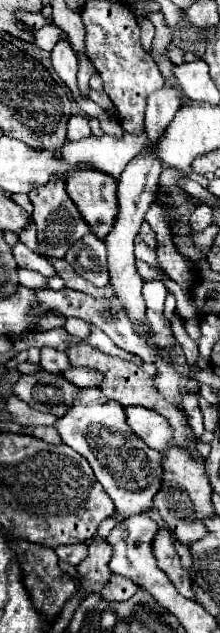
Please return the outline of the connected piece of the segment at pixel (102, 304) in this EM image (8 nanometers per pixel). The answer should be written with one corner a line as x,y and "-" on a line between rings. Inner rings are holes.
66,287
66,289
62,289
62,291
52,291
52,289
36,291
34,299
38,299
38,303
42,303
42,307
56,309
56,311
64,313
66,317
80,317
80,319
84,319
84,321
96,325
96,327
102,329
120,349
140,355
146,363
154,363
154,359
156,359
154,351
150,351
150,347
146,347
146,343
134,333
132,323
130,323
130,319
128,319
128,315
126,315
126,309
122,307
122,303
118,303
116,297
96,299
96,297
92,297
92,295
84,295
84,293
78,293
78,291

